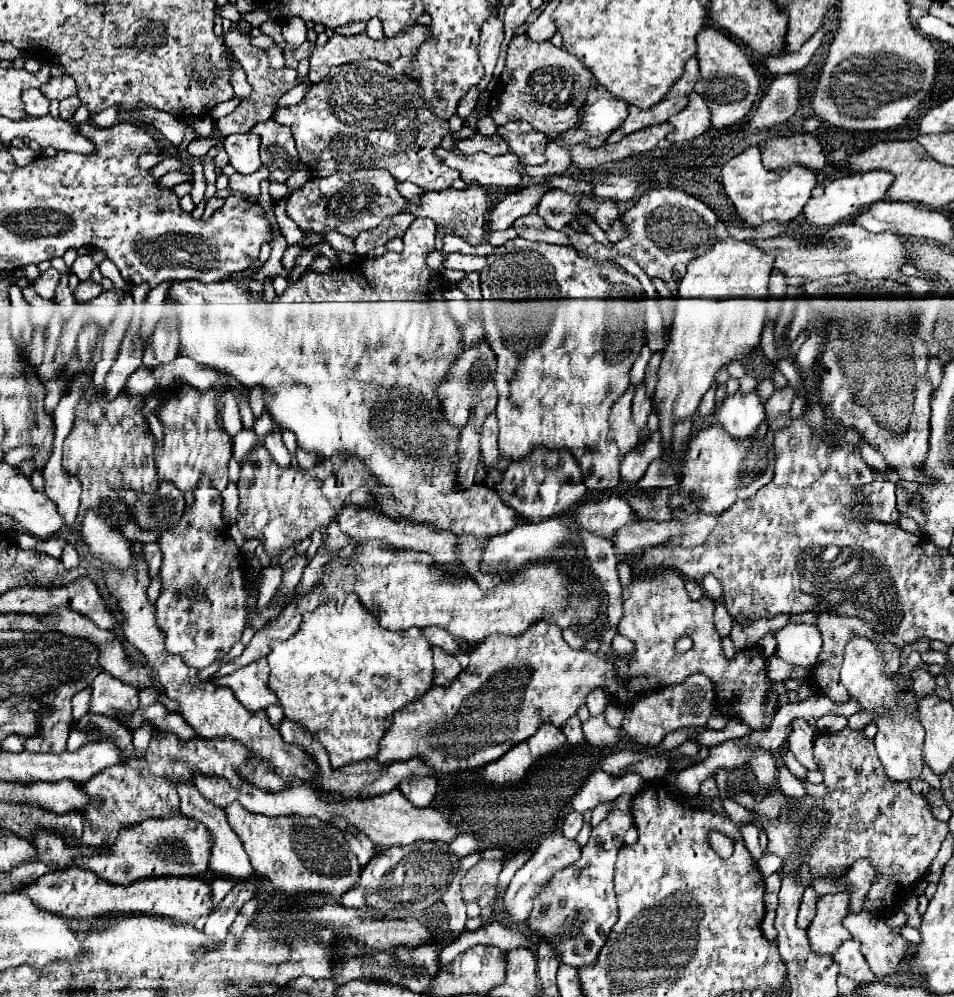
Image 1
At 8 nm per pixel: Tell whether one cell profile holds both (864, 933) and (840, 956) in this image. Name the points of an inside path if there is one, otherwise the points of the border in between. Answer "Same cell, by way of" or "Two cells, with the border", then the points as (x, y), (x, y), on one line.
Two cells, with the border (852, 938), (857, 939), (861, 943), (862, 956), (878, 980)

